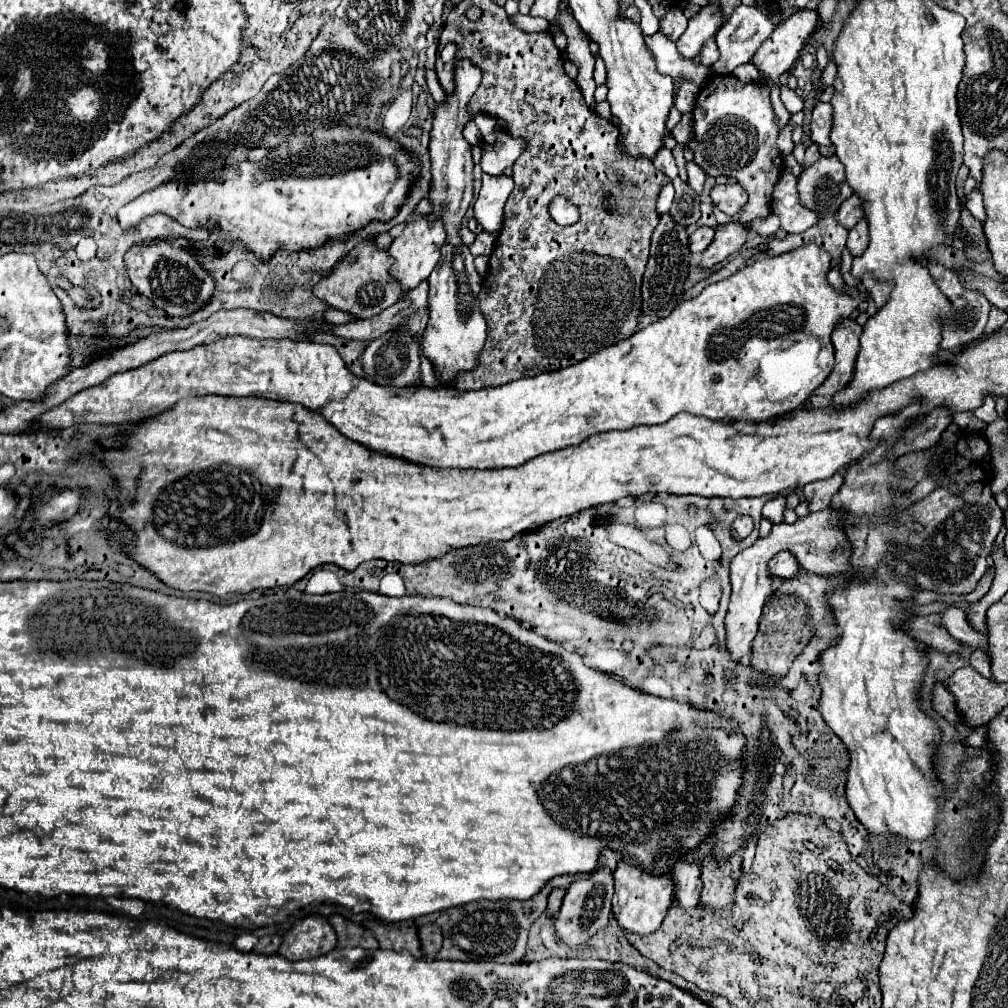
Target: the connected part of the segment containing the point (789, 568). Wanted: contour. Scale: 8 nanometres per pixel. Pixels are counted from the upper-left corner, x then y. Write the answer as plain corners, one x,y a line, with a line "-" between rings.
779,551
769,561
769,577
771,579
791,579
797,573
797,569
799,569
797,559
789,551

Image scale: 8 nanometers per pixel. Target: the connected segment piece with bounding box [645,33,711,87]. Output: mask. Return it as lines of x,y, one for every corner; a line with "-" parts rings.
663,33
645,37
645,43
651,49
651,53
655,55
659,73
669,75
673,81
675,79
693,81
697,87
701,87
709,79
711,69
705,65
697,65
693,59
681,57
681,53
677,51
677,45
673,41
669,41

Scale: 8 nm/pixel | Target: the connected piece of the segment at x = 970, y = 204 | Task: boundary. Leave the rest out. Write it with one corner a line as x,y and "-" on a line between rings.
973,190
967,196
965,205
976,219
984,222
984,220
986,219
986,213
983,205
983,197
980,192

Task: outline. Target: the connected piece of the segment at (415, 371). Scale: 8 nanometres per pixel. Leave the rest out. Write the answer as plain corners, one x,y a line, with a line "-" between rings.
389,331
375,341
369,341
365,351
361,353
361,365
365,377
377,385
385,387
417,387
421,385
421,357
419,357
419,341
401,331

